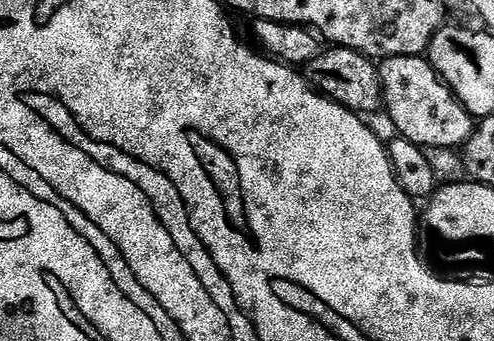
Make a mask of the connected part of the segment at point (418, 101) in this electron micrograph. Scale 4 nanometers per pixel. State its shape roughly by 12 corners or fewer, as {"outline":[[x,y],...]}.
{"outline":[[423,55],[379,65],[383,111],[422,149],[459,149],[474,118]]}

